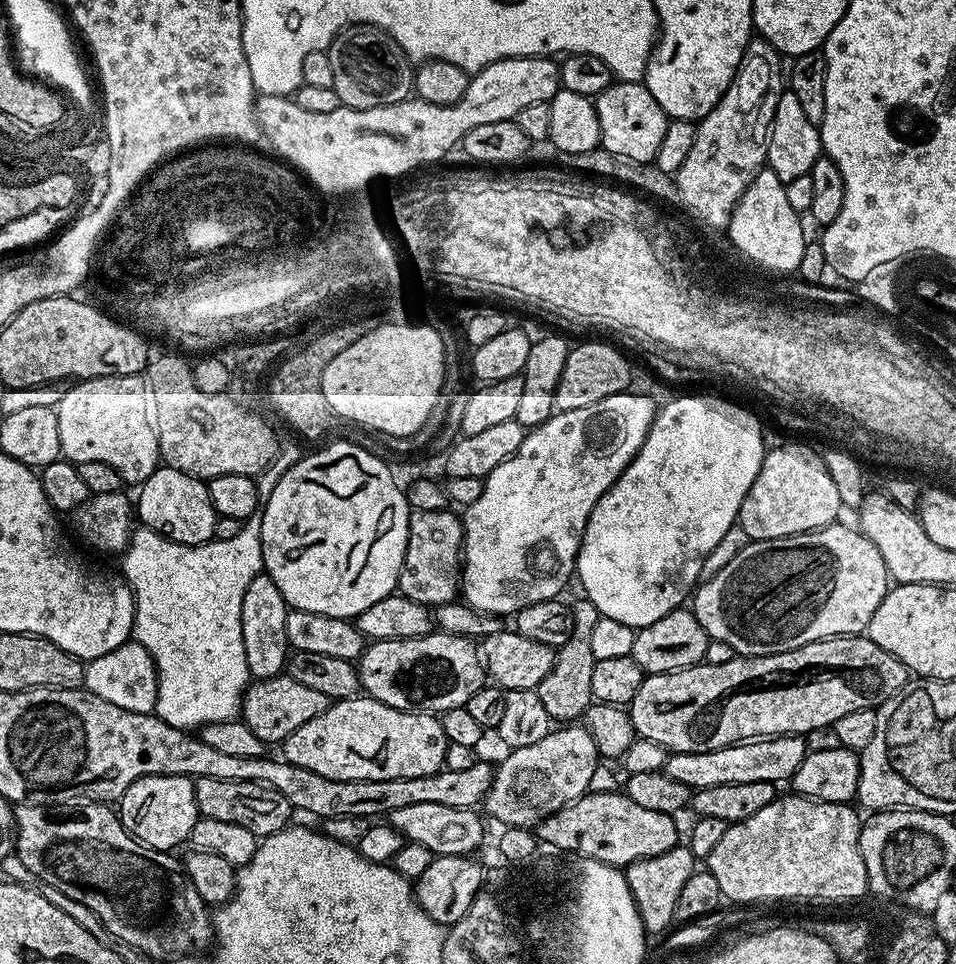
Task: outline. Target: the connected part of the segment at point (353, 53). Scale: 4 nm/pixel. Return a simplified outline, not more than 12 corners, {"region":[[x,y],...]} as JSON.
{"region":[[352,24],[326,50],[346,108],[413,95],[414,64],[381,28]]}

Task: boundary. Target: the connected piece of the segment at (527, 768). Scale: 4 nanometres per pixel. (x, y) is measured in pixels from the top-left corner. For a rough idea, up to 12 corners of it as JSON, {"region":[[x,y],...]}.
{"region":[[583,726],[513,748],[482,801],[531,829],[573,804],[598,765]]}

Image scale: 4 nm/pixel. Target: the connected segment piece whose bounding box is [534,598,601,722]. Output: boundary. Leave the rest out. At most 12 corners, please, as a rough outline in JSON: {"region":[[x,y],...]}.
{"region":[[571,605],[570,638],[534,690],[554,722],[576,722],[594,703],[591,634],[600,611]]}

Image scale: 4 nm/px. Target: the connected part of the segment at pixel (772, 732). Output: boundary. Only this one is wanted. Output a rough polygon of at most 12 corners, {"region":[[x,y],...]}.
{"region":[[867,635],[645,675],[637,737],[713,752],[909,683]]}

